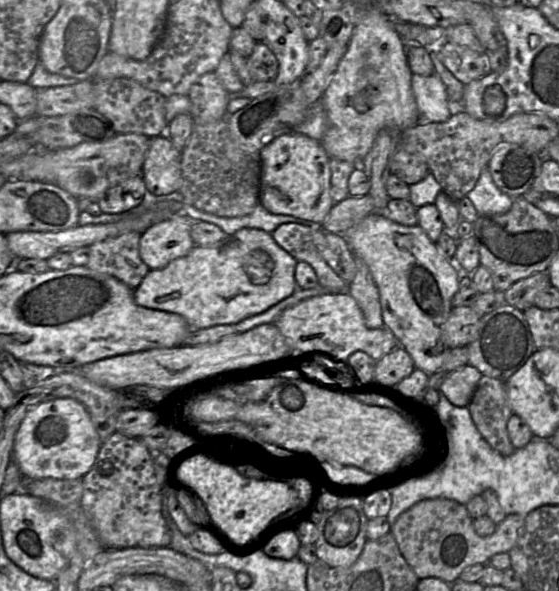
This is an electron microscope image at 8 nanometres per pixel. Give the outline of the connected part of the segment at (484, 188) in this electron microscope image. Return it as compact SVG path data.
M488 166L483 168L474 188L466 196L473 203L478 216L506 213L514 200L495 185Z

